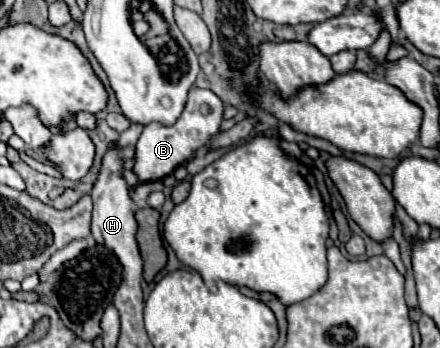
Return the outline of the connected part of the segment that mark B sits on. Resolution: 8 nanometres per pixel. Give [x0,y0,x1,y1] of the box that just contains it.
[132,88,224,182]

